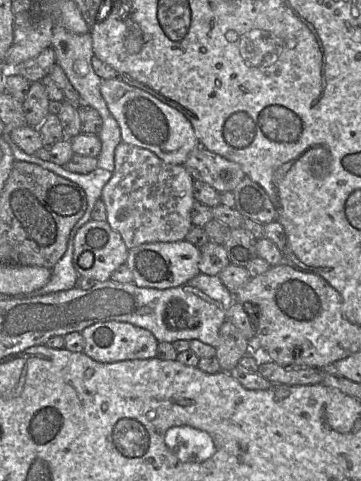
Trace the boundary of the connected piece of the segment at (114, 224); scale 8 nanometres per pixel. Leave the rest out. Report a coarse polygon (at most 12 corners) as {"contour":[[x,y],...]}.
{"contour":[[120,142],[102,190],[127,248],[185,240],[193,178]]}

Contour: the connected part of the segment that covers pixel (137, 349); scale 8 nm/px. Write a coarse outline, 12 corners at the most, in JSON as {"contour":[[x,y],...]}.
{"contour":[[128,322],[81,332],[83,352],[101,363],[157,357],[159,342]]}

